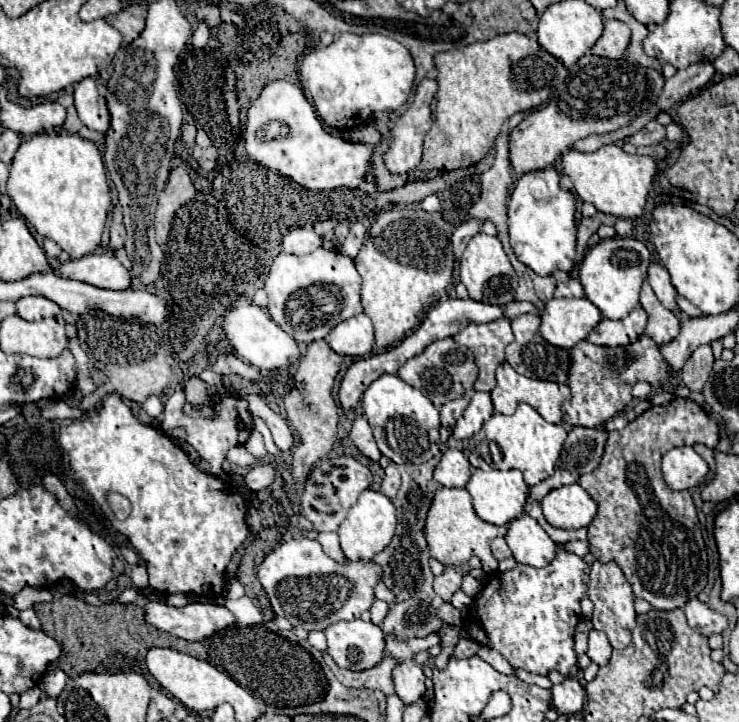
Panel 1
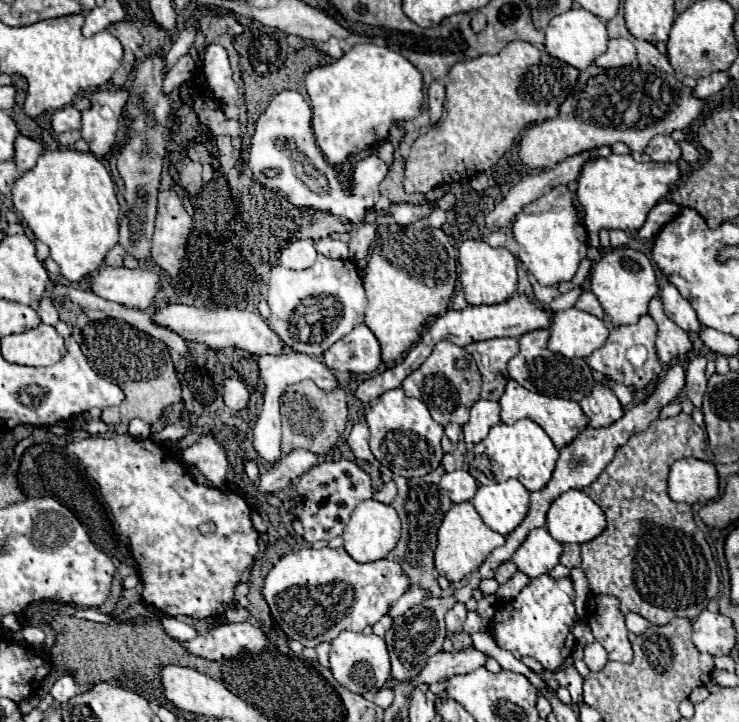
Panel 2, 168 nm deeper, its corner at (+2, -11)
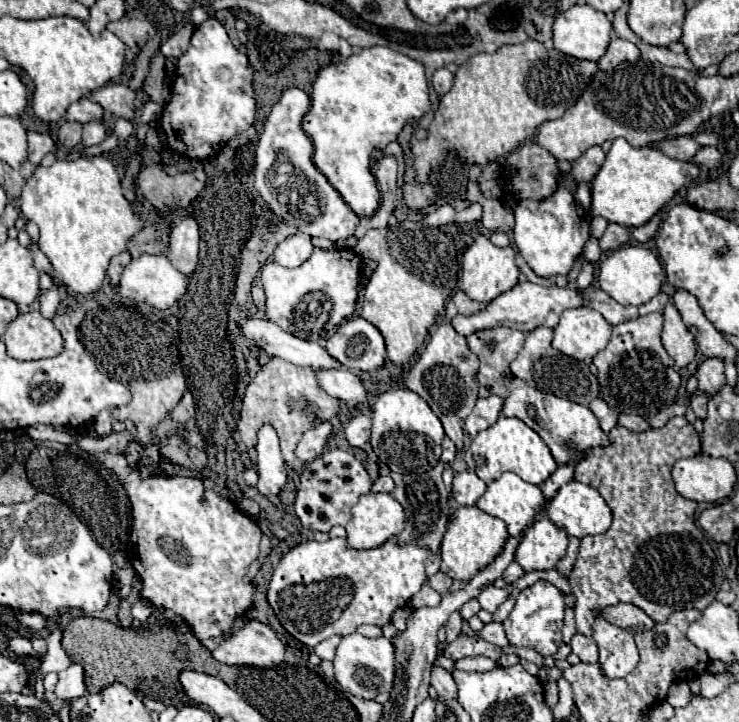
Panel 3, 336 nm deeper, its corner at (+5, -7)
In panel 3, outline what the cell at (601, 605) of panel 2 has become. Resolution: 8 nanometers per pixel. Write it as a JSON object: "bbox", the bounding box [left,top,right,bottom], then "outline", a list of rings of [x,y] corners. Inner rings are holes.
{"bbox":[592,618,638,678],"outline":[[[596,618],[592,636],[598,644],[598,664],[606,678],[622,678],[636,668],[638,650],[626,630]]]}

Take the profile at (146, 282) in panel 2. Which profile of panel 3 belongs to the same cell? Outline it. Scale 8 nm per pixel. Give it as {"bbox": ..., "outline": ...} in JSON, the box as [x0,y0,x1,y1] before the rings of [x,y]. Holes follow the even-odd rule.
{"bbox":[118,254,188,310],"outline":[[[144,254],[136,260],[132,260],[124,272],[122,272],[122,278],[120,278],[120,284],[118,284],[118,292],[124,296],[124,298],[130,298],[134,302],[146,302],[158,310],[166,310],[170,306],[174,306],[182,294],[186,292],[186,286],[188,286],[188,278],[178,272],[170,260],[166,256],[152,256],[152,254]]]}

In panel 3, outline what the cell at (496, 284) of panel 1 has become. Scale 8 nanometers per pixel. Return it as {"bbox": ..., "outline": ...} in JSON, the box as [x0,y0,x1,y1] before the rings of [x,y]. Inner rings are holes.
{"bbox":[462,236,520,304],"outline":[[[478,236],[472,246],[466,248],[464,252],[464,262],[462,262],[462,290],[466,292],[468,298],[476,302],[488,304],[490,300],[498,298],[502,292],[508,292],[516,286],[520,276],[520,270],[514,262],[514,250],[508,248],[498,248],[494,246],[486,236]]]}

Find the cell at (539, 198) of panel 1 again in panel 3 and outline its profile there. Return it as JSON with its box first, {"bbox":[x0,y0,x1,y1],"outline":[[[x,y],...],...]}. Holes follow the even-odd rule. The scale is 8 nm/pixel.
{"bbox":[514,186,592,278],"outline":[[[558,186],[558,190],[546,200],[520,200],[514,216],[514,242],[528,266],[544,278],[568,274],[590,238],[592,220],[592,216],[574,200],[574,196],[564,186]]]}

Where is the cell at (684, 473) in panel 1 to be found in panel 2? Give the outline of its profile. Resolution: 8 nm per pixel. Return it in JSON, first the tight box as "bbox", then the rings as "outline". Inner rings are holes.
{"bbox":[667,458,719,504],"outline":[[[697,458],[675,460],[671,464],[667,482],[669,482],[669,496],[675,502],[703,504],[719,496],[719,480],[713,462],[703,462]]]}

